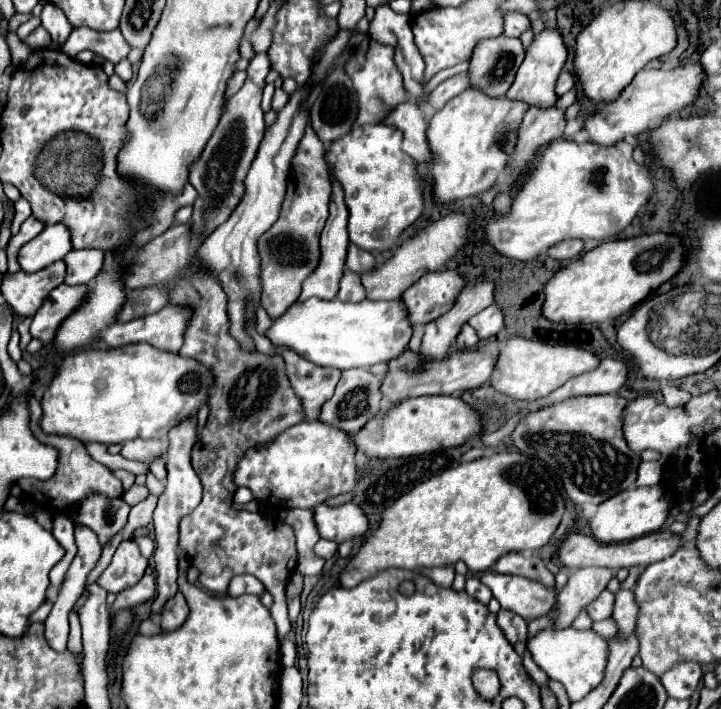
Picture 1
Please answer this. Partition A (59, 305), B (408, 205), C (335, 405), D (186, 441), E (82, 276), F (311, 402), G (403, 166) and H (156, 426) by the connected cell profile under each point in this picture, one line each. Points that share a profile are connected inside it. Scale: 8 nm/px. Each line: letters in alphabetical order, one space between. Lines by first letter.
A
B G
C
D
E
F
H

